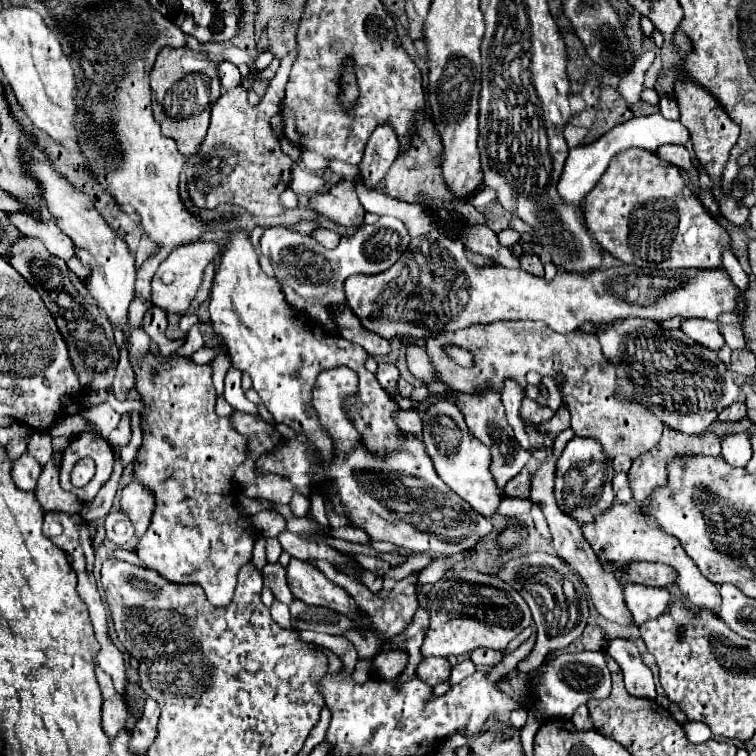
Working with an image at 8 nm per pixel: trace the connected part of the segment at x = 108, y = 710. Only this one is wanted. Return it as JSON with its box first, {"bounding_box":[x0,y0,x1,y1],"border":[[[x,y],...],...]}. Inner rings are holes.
{"bounding_box":[95,665,129,739],"border":[[[99,665],[95,667],[95,675],[101,687],[101,695],[103,695],[103,729],[113,739],[121,729],[127,727],[129,711],[123,697],[115,691],[111,677]]]}

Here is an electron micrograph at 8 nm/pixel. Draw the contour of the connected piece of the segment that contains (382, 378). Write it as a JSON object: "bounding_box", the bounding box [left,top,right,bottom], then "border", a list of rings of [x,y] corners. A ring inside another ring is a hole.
{"bounding_box":[375,363,399,397],"border":[[[379,363],[379,369],[375,375],[377,375],[383,389],[387,389],[393,397],[399,395],[399,385],[397,385],[399,369],[395,367],[395,363]]]}

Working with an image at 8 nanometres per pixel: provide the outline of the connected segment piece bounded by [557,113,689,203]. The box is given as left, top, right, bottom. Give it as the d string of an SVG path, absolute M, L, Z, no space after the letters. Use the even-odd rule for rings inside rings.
M653 113L653 115L643 115L643 117L633 117L617 127L613 127L609 133L605 133L601 139L597 139L595 143L589 145L579 145L575 149L569 151L563 175L559 179L559 195L563 197L565 203L581 203L581 199L597 185L599 177L605 173L609 161L631 147L641 147L641 149L649 149L649 151L657 151L661 145L667 143L675 143L675 145L685 145L689 139L689 131L683 127L681 121L669 121L665 119L661 113Z

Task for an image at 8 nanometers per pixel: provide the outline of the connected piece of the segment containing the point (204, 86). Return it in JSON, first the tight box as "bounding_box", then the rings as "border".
{"bounding_box":[151,47,221,155],"border":[[[163,47],[157,55],[155,67],[151,71],[151,91],[153,91],[153,115],[161,125],[165,137],[177,143],[177,149],[185,155],[197,155],[207,129],[211,103],[221,95],[217,63],[203,53],[195,53],[187,47]]]}

